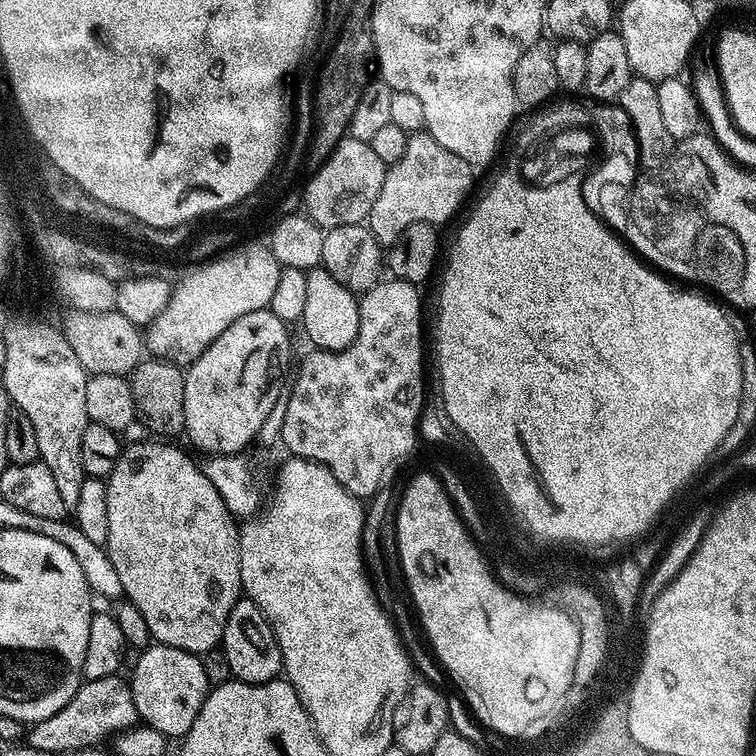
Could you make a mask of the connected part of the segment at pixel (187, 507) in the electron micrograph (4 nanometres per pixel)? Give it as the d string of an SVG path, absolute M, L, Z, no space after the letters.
M156 442L160 444L132 444L123 449L118 458L118 462L114 466L114 470L106 478L108 485L108 493L106 494L106 518L110 521L110 534L108 535L108 542L106 549L110 562L114 564L114 569L118 572L119 581L122 582L123 595L126 597L127 603L138 606L139 612L142 614L142 618L146 618L146 626L150 630L152 640L157 644L165 644L171 648L177 648L178 650L186 650L187 652L194 652L197 654L203 654L205 652L211 652L217 647L224 639L224 627L226 626L226 618L230 618L230 610L236 604L236 601L241 599L242 589L240 586L240 528L238 527L237 517L233 516L232 512L226 506L226 502L222 498L222 494L218 494L218 490L212 482L210 482L208 475L204 473L203 467L198 463L195 464L190 457L186 456L180 449L172 446L166 446L164 442Z

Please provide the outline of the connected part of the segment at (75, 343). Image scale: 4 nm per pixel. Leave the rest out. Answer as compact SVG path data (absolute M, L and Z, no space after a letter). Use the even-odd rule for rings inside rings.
M69 311L62 331L66 342L70 342L70 350L78 354L78 362L93 376L98 374L114 374L127 377L140 365L146 356L146 340L141 329L130 318L120 311L79 312ZM145 348L145 352L144 352Z

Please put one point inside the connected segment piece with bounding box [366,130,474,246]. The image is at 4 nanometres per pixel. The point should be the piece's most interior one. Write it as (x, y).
(427, 185)

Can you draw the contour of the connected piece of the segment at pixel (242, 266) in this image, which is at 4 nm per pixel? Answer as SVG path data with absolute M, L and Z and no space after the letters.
M245 242L193 267L193 272L173 287L167 310L147 329L146 340L151 351L153 348L157 357L167 357L181 366L194 363L230 322L271 305L281 267L267 243Z

